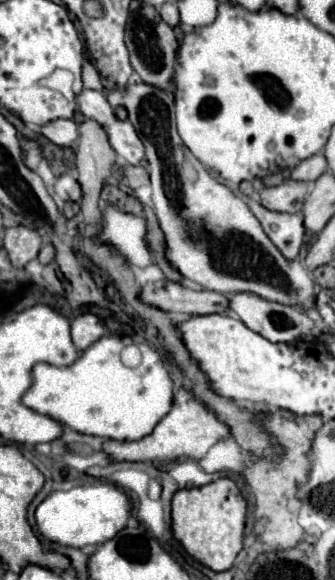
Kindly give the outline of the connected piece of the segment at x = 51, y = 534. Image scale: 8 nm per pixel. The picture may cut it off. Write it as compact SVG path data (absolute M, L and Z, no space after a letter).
M108 482L78 486L66 492L52 492L38 508L36 508L36 524L40 534L62 546L84 548L88 544L104 544L120 530L126 528L132 512L130 498L116 486Z

